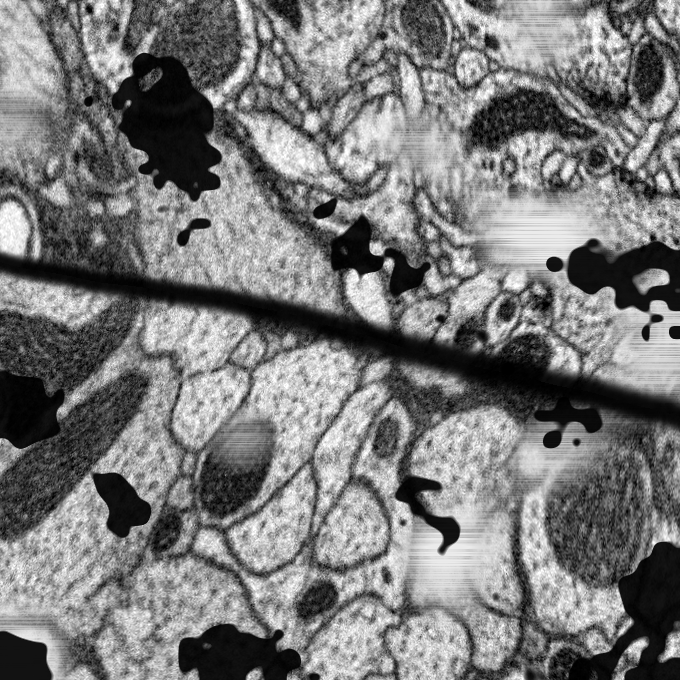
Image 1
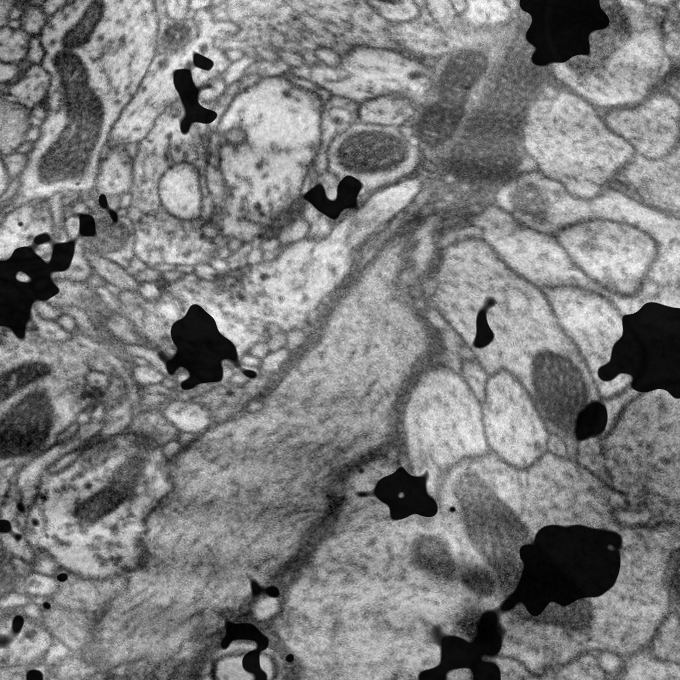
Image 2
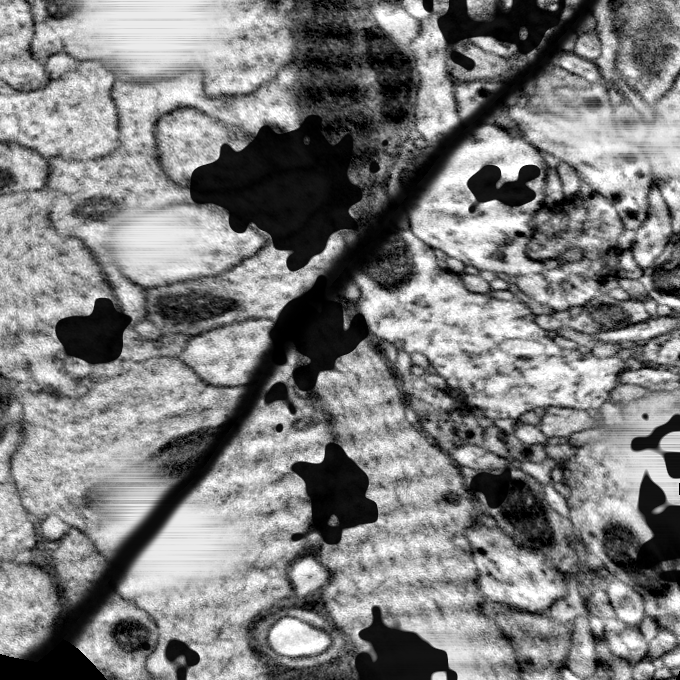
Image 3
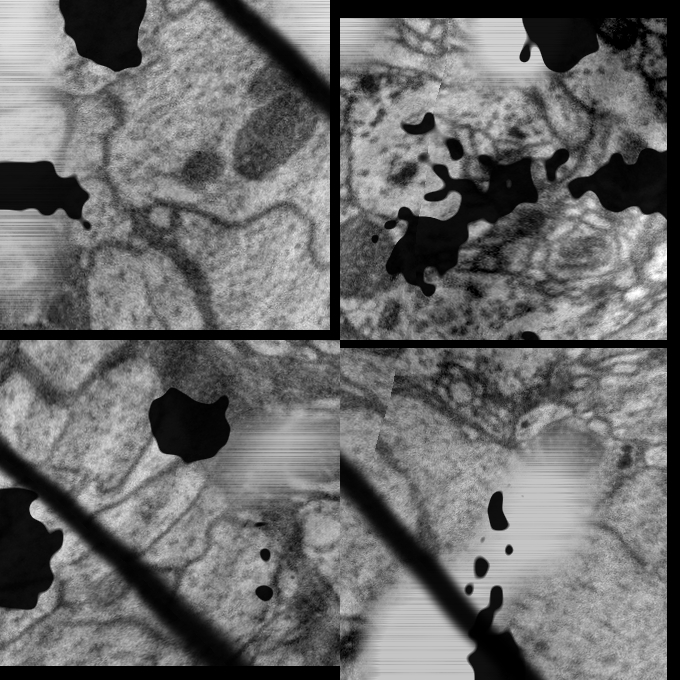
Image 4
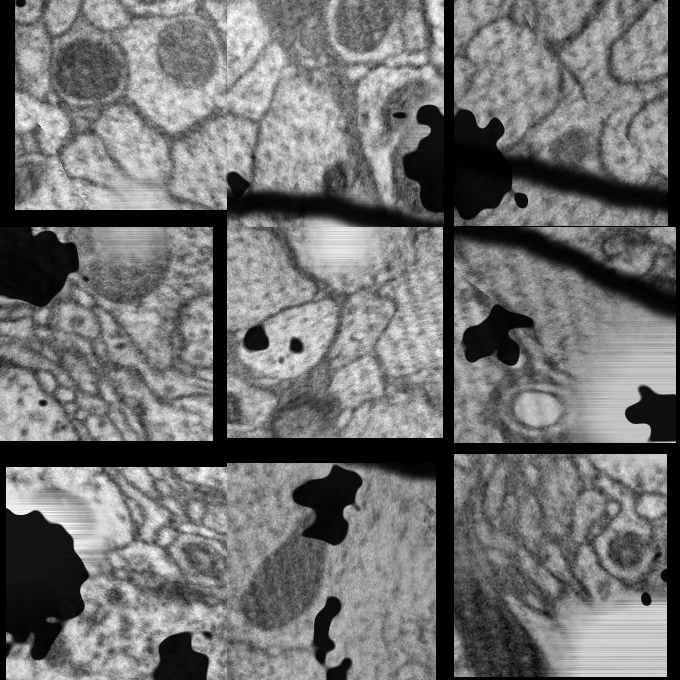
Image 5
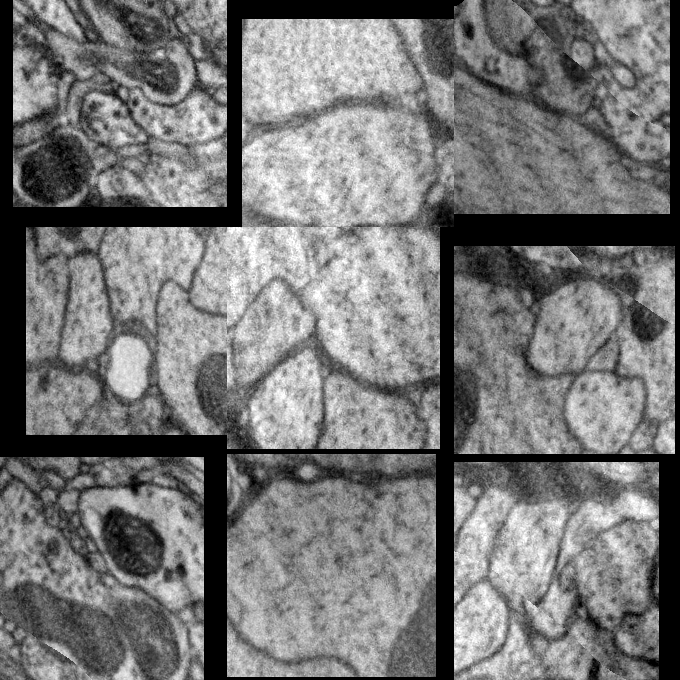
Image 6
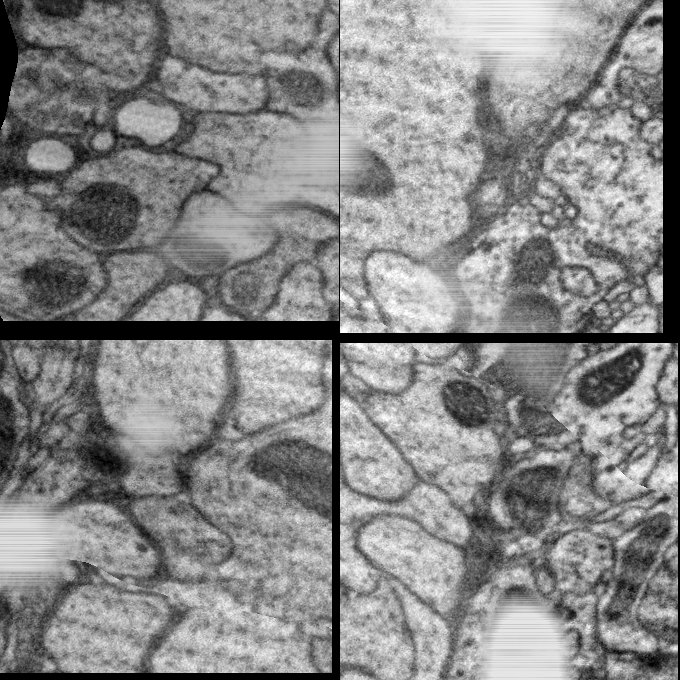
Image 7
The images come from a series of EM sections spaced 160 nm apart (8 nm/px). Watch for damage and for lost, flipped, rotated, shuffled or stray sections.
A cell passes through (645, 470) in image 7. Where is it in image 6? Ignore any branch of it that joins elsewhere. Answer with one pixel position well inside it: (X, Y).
(166, 75)

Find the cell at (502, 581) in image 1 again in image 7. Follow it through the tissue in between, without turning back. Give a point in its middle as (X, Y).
(302, 308)

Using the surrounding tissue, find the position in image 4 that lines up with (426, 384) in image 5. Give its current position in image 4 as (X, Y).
(191, 215)

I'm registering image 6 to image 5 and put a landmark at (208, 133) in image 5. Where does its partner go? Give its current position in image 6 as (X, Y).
(637, 569)

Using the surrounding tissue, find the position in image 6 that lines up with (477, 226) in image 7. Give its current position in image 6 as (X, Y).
(502, 251)

